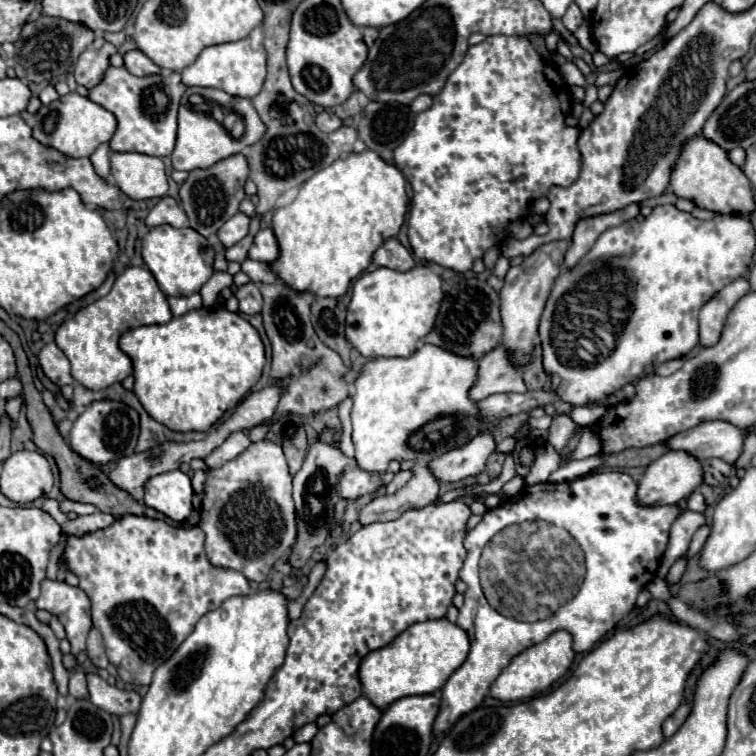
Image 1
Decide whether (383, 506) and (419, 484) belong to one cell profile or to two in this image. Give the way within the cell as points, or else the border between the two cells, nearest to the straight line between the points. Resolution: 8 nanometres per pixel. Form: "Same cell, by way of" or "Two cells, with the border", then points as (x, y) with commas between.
Same cell, by way of (402, 498)

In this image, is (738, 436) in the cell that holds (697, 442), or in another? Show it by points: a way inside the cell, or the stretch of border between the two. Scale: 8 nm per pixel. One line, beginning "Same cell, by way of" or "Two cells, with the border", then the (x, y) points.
Same cell, by way of (716, 438)

